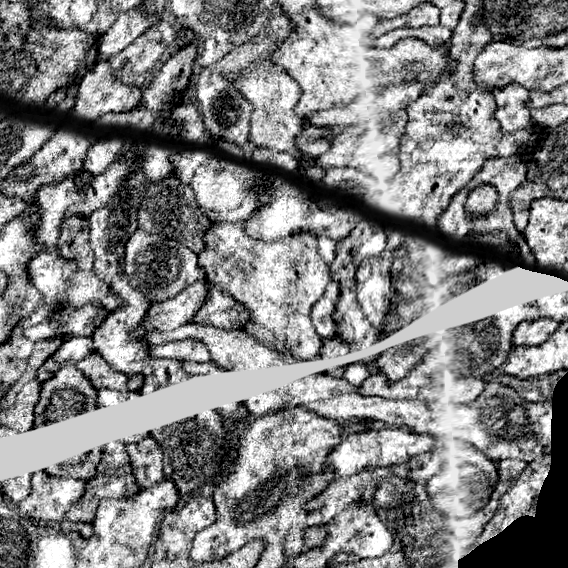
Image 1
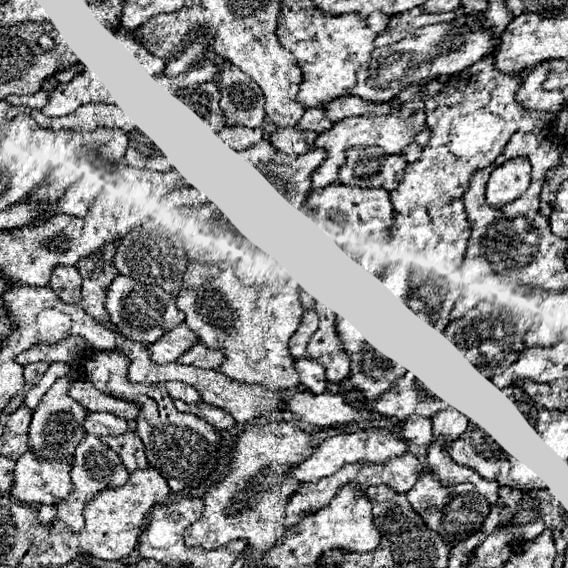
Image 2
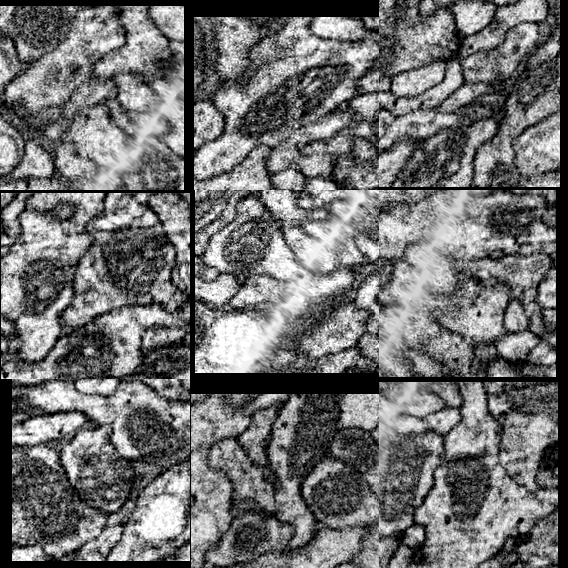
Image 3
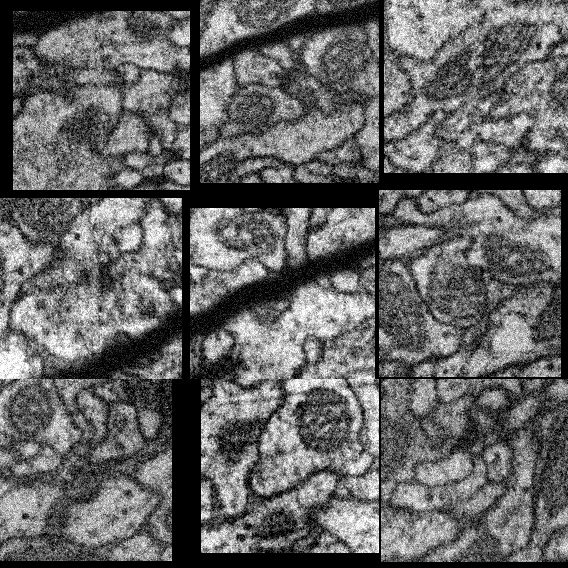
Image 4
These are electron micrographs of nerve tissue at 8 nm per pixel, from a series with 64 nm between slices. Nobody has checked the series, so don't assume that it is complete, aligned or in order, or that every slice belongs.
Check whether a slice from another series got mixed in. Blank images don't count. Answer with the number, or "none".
none

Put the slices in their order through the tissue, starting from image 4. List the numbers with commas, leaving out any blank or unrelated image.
4, 3, 1, 2

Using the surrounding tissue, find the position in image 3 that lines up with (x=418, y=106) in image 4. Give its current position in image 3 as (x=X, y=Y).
(x=238, y=141)

